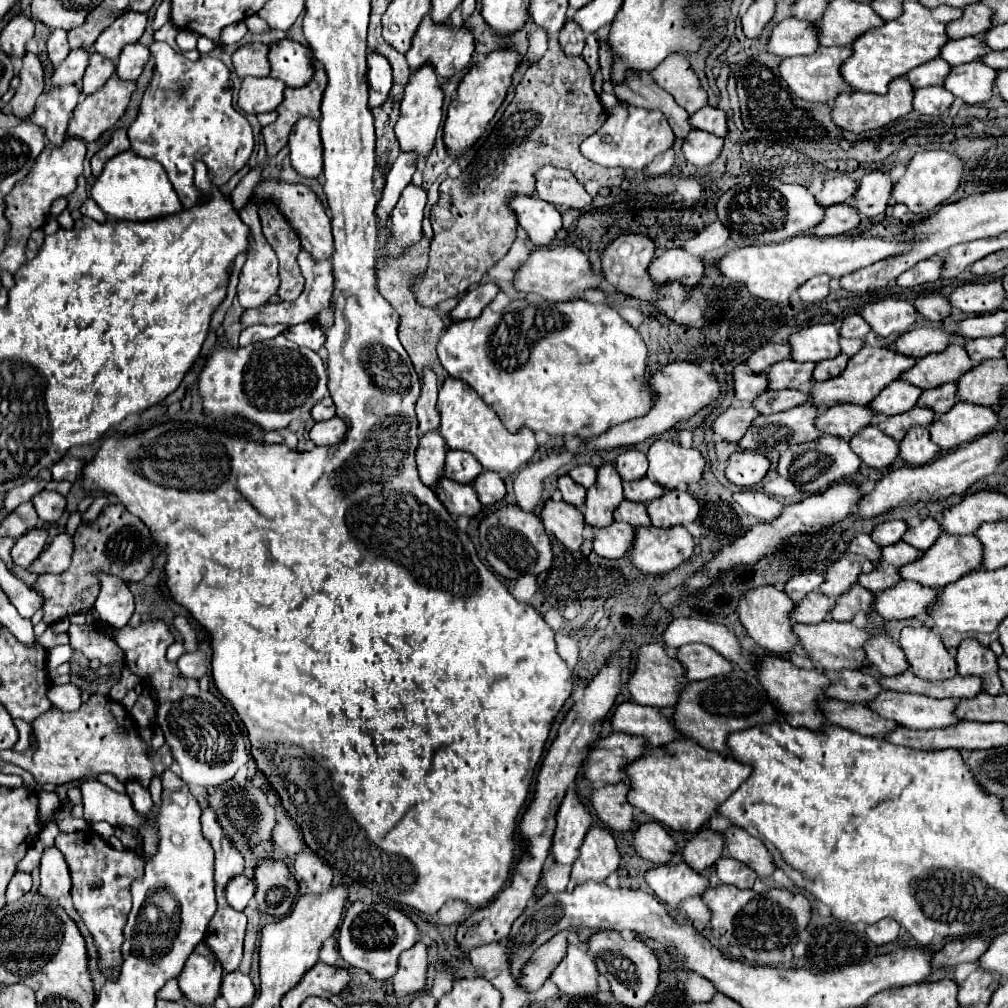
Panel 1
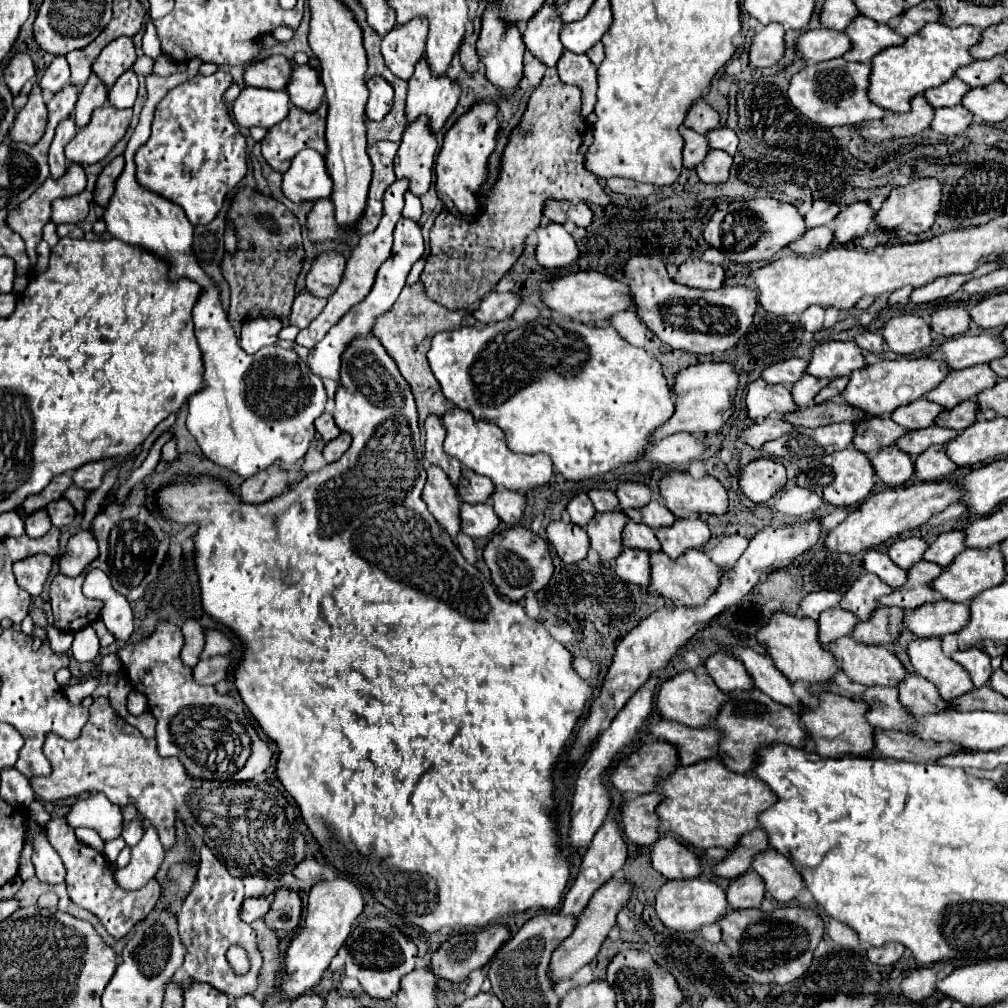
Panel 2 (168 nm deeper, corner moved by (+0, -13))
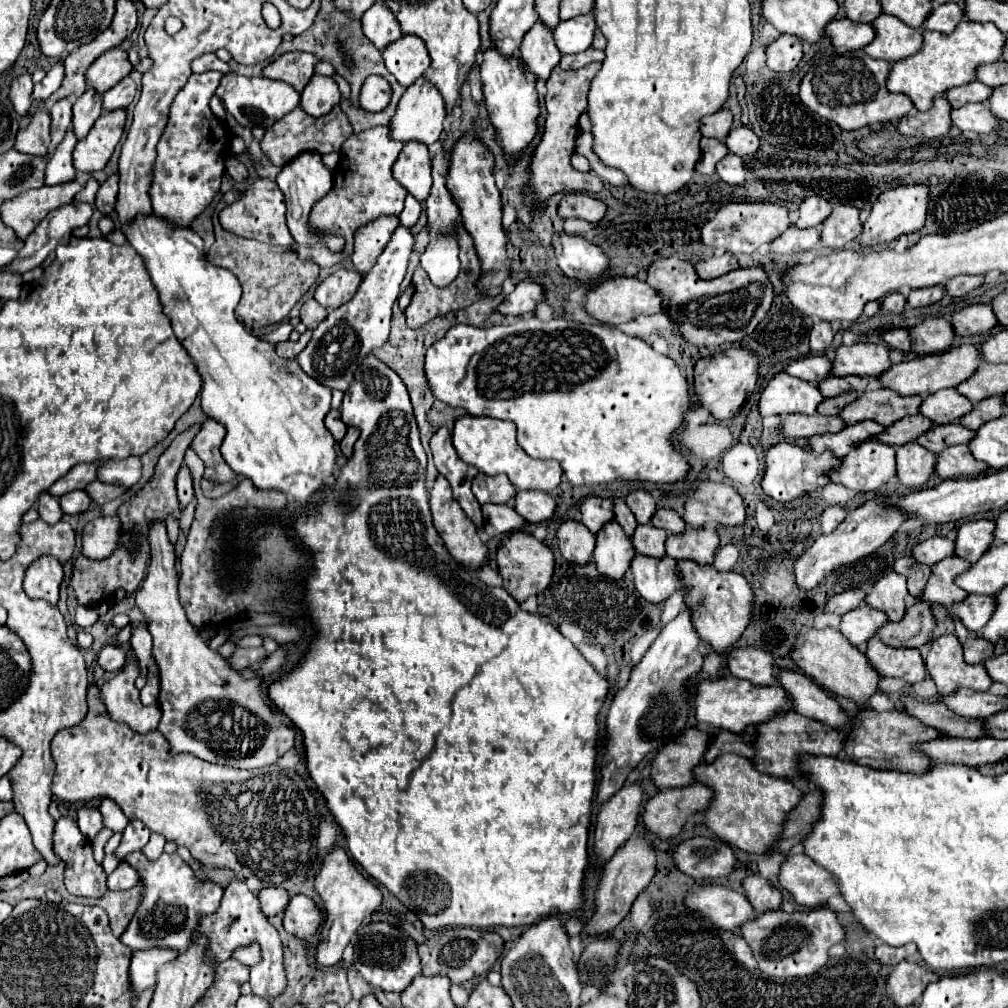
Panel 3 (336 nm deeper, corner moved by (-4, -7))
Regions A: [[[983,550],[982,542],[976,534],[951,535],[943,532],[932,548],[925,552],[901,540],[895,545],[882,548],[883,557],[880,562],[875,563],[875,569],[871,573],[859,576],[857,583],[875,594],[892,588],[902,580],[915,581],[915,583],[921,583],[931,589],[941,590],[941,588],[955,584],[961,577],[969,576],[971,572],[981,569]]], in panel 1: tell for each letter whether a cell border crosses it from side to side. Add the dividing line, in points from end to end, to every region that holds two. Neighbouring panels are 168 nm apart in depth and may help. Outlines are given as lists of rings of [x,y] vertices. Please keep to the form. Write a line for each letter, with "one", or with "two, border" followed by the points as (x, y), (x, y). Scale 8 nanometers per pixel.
A: two, border (924, 552), (917, 560), (905, 564), (899, 570), (903, 579)

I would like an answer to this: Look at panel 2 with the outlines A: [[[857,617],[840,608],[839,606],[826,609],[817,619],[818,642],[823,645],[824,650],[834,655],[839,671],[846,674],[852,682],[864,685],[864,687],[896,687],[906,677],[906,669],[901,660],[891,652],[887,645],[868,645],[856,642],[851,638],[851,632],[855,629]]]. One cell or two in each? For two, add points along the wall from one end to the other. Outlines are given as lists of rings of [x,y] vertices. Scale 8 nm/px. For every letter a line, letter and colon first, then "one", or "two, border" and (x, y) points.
A: two, border (850, 635), (840, 636), (834, 641), (823, 645)

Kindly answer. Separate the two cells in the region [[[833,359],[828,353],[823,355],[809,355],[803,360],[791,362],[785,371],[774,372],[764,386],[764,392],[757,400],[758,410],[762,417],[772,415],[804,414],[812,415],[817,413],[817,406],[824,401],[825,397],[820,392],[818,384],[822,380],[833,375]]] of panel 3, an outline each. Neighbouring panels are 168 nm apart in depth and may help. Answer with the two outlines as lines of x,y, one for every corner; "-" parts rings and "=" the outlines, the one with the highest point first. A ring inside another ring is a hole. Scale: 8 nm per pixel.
828,353
823,355
809,355
803,360
796,360
791,362
786,367
785,372
805,382
819,384
822,380
833,375
833,359
=
785,371
774,372
764,386
766,388
756,402
762,417
812,415
817,413
817,406
825,399
817,384
790,376

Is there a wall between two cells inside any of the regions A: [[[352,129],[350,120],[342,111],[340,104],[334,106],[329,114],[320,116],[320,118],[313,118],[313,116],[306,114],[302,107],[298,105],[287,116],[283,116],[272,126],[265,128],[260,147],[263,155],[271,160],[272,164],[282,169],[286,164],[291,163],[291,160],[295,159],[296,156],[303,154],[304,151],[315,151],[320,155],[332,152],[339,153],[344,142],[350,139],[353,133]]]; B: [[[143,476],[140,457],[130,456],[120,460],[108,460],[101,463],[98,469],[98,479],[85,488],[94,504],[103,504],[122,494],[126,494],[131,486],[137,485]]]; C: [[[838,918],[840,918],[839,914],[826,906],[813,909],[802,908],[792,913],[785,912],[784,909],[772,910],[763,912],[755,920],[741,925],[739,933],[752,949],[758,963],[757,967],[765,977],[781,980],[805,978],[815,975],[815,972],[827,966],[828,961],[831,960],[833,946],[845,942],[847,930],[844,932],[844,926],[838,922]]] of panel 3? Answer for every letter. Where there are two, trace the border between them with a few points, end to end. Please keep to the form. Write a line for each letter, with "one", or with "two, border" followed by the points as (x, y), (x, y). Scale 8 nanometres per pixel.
A: one
B: two, border (98, 479), (109, 483), (118, 483), (130, 488)
C: one

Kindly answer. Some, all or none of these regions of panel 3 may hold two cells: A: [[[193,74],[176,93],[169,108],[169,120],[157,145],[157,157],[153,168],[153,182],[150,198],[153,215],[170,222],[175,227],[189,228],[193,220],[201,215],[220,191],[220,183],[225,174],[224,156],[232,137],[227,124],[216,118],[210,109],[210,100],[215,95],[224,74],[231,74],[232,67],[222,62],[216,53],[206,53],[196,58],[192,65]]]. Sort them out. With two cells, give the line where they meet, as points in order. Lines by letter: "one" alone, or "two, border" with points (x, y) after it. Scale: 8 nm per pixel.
A: two, border (193, 73), (217, 70), (222, 75)

